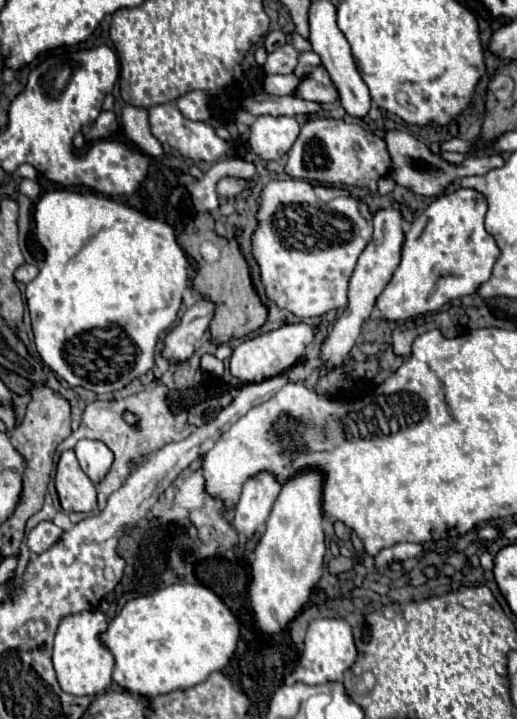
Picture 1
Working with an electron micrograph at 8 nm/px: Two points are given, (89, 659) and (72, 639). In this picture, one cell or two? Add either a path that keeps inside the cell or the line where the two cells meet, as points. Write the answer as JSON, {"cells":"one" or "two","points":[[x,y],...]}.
{"cells":"one","points":[[85,654]]}

